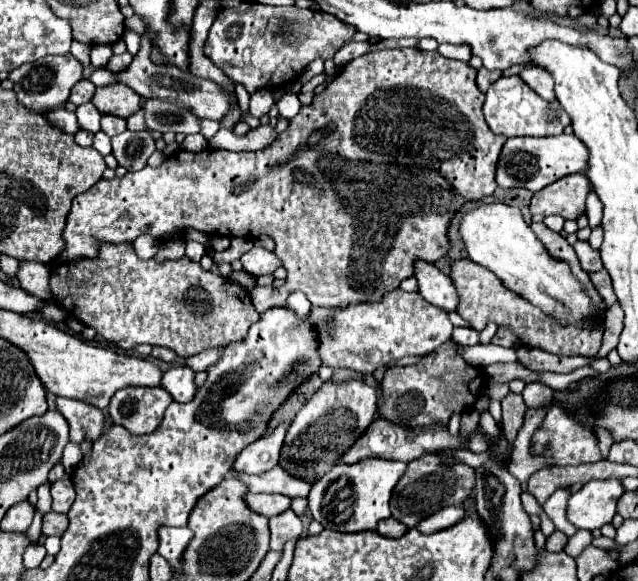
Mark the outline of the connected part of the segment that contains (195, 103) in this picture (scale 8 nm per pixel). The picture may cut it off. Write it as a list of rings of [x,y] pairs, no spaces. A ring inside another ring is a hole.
[[[143,32],[143,46],[141,46],[137,58],[133,58],[131,66],[125,72],[115,74],[121,84],[129,84],[141,98],[171,100],[171,102],[185,106],[187,110],[193,110],[193,114],[197,114],[199,118],[209,118],[209,120],[217,120],[217,122],[221,122],[225,118],[225,114],[229,112],[229,108],[233,104],[237,104],[237,96],[233,92],[227,92],[213,80],[193,76],[191,72],[183,72],[177,66],[153,66],[153,62],[149,62],[149,50],[151,50],[151,42],[149,42],[149,36]]]

